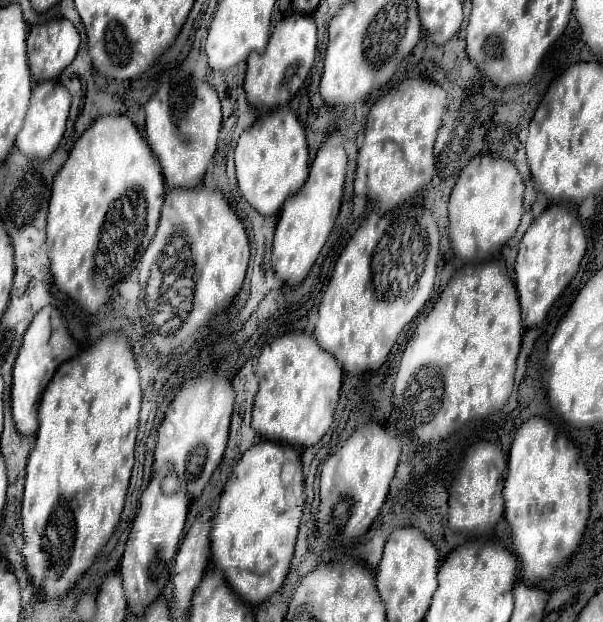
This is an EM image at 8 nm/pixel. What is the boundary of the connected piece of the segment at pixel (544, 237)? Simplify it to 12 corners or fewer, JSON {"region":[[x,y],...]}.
{"region":[[553,204],[519,244],[523,324],[539,326],[577,274],[585,232]]}

